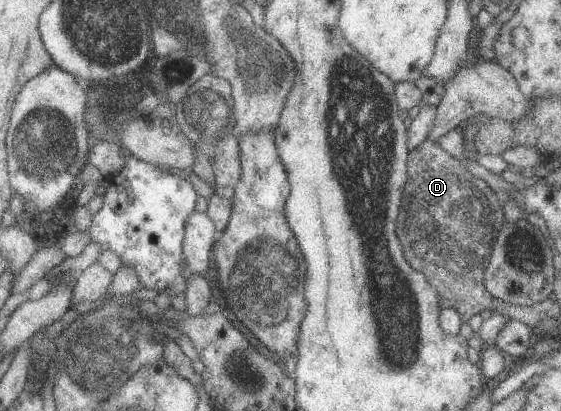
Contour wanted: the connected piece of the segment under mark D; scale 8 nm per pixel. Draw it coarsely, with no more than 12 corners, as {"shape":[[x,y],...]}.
{"shape":[[426,139],[394,221],[462,323],[484,309],[499,194]]}

